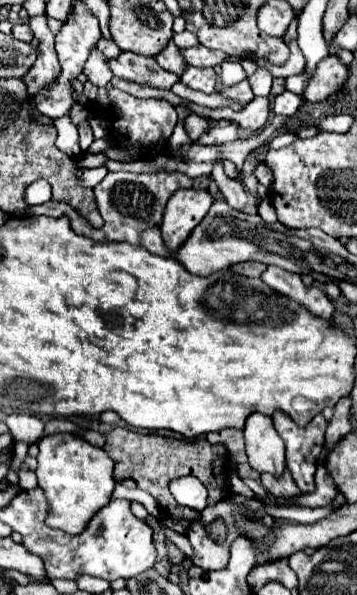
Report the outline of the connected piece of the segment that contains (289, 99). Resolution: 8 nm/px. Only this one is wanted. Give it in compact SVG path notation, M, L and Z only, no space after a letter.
M283 92L279 96L275 96L273 100L273 112L279 116L291 116L297 112L297 108L301 106L303 98L293 94L293 92Z

